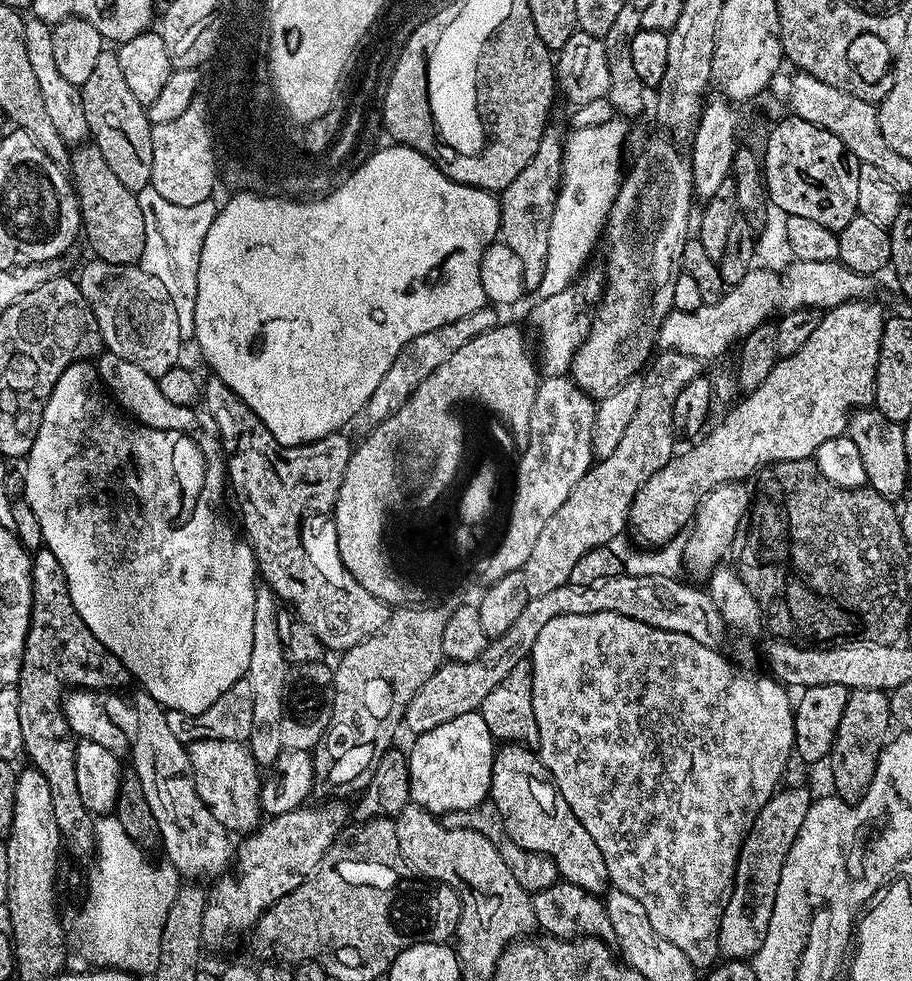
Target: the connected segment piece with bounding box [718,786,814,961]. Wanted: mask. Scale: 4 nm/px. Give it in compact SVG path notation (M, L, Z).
M783 787L766 802L766 806L759 811L752 823L747 838L743 840L730 898L722 912L722 921L719 922L718 946L720 956L725 961L750 960L766 942L778 883L781 881L782 866L785 865L789 851L801 832L802 822L809 813L813 800L806 788Z

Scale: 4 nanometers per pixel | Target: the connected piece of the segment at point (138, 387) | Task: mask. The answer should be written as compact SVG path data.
M104 350L101 351L95 361L94 367L101 385L106 389L107 395L113 401L116 399L117 402L115 401L115 403L135 423L143 424L144 427L153 428L154 430L178 430L187 433L193 431L192 427L196 424L196 416L192 413L194 412L193 409L186 405L171 403L169 399L165 399L165 395L159 390L157 377L146 374L146 370L134 366L134 362L126 362L126 358L118 358L118 354Z

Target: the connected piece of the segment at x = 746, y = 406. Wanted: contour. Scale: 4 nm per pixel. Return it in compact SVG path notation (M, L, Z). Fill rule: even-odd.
M872 298L851 300L827 309L809 340L794 350L794 354L781 356L758 390L747 393L741 404L734 405L721 418L720 425L712 433L709 431L703 438L697 439L693 443L697 444L686 449L681 456L680 453L673 455L666 466L662 466L658 474L652 474L642 490L638 490L628 511L628 522L630 532L644 543L641 545L663 546L677 539L681 535L679 532L683 533L693 523L697 508L706 494L710 494L710 490L729 482L747 481L748 475L751 477L757 469L767 464L815 457L822 442L845 435L852 413L858 408L869 407L875 401L878 354L882 346L885 319L883 306L875 304Z

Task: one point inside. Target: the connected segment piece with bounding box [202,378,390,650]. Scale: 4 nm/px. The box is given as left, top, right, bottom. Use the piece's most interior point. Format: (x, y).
(287, 502)

